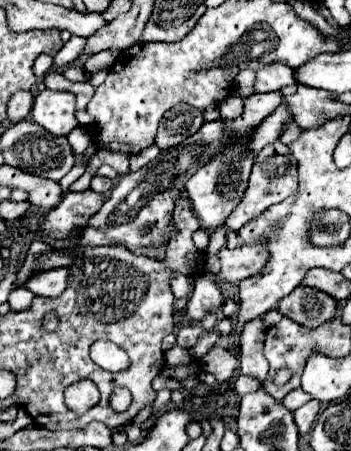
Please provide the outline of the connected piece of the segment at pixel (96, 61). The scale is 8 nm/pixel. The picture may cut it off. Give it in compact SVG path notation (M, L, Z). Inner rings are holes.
M104 50L104 52L98 52L98 54L90 56L90 58L86 60L86 64L84 64L84 70L86 70L86 72L98 72L98 70L110 68L110 66L114 64L114 60L116 60L116 58L114 58L108 50Z

